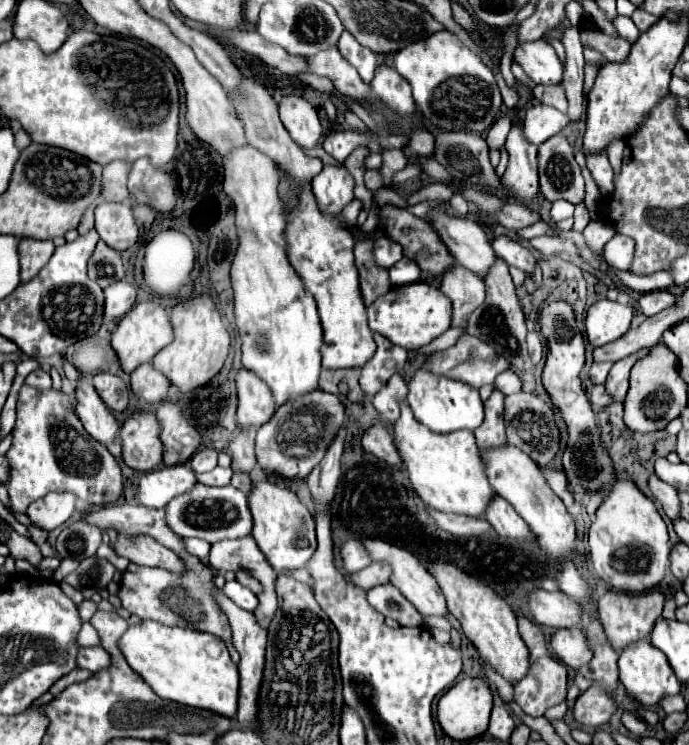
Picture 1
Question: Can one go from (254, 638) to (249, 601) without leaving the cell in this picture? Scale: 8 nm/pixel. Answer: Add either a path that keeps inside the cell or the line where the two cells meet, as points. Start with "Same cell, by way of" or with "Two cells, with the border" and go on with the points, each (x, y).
Two cells, with the border (222, 590), (223, 594), (226, 594), (229, 600), (232, 600), (239, 608), (253, 612)

